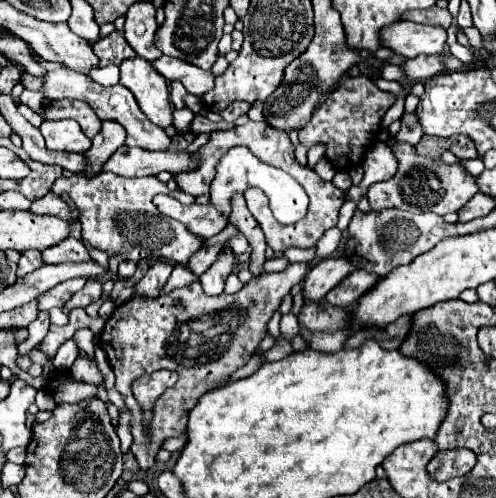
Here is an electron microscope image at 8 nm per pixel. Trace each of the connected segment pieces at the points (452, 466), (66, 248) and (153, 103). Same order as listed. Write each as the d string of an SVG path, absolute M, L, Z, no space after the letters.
M469 449L443 450L437 453L427 466L430 477L435 481L447 481L461 477L475 467L475 455Z
M67 237L65 241L61 241L61 245L53 245L45 251L41 251L41 257L43 257L43 263L77 263L77 261L89 261L91 257L87 255L87 249L81 241L73 239L73 237Z
M135 57L121 63L121 85L125 85L137 99L141 111L159 127L173 125L171 99L165 77L161 77L149 61Z

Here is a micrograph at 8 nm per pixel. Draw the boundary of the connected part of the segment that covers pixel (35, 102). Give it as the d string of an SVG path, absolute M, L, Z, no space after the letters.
M25 89L20 95L20 100L35 113L42 114L41 103L43 101L43 95L40 92Z

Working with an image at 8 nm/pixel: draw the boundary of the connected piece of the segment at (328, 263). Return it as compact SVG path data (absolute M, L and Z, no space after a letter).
M345 257L323 259L305 277L303 297L309 297L313 301L323 299L335 285L339 285L341 279L345 279L353 271L357 271L357 267L353 263L349 263L349 259L345 259Z

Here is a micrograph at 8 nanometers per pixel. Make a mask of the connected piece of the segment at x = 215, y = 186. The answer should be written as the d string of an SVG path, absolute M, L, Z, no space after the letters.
M241 145L239 147L231 147L229 151L223 153L223 157L219 159L219 163L215 167L215 179L211 181L211 201L223 213L229 215L231 213L231 197L233 197L233 193L237 193L237 191L243 193L249 185L260 185L260 188L269 197L273 215L279 221L283 221L283 223L295 223L297 219L305 217L307 193L285 171L273 169L271 165L265 165L265 163L257 161L257 157L253 157L253 153L249 153L249 149L245 149Z

